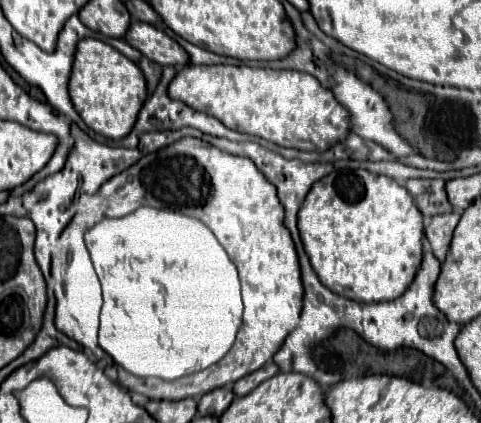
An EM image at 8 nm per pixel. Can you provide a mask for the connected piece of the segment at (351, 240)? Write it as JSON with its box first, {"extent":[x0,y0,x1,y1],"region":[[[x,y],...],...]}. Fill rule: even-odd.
{"extent":[298,170,424,302],"region":[[[340,170],[340,172],[332,172],[330,176],[324,176],[322,180],[318,180],[300,212],[298,212],[298,230],[300,230],[300,238],[304,242],[304,248],[310,256],[310,262],[312,262],[312,268],[314,272],[318,274],[320,282],[330,288],[334,294],[340,294],[340,296],[346,296],[346,298],[352,298],[356,302],[382,302],[382,300],[396,300],[402,292],[406,292],[406,284],[410,284],[410,280],[414,280],[414,272],[418,272],[418,264],[422,262],[424,258],[424,224],[422,224],[422,214],[418,210],[418,206],[414,204],[414,198],[410,196],[410,192],[400,186],[396,180],[388,178],[388,176],[378,176],[378,174],[372,174],[368,170]]]}

